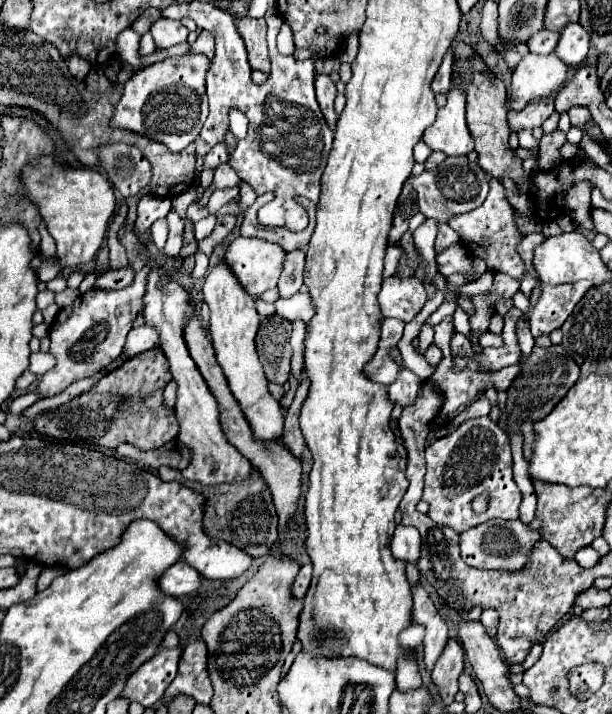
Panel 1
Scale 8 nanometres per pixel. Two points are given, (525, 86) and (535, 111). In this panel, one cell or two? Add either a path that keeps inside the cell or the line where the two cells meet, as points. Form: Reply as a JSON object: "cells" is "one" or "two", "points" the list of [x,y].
{"cells":"two","points":[[507,113],[513,111],[515,113],[521,113],[521,111],[526,106],[528,106],[530,102],[543,101],[543,99],[554,96]]}

